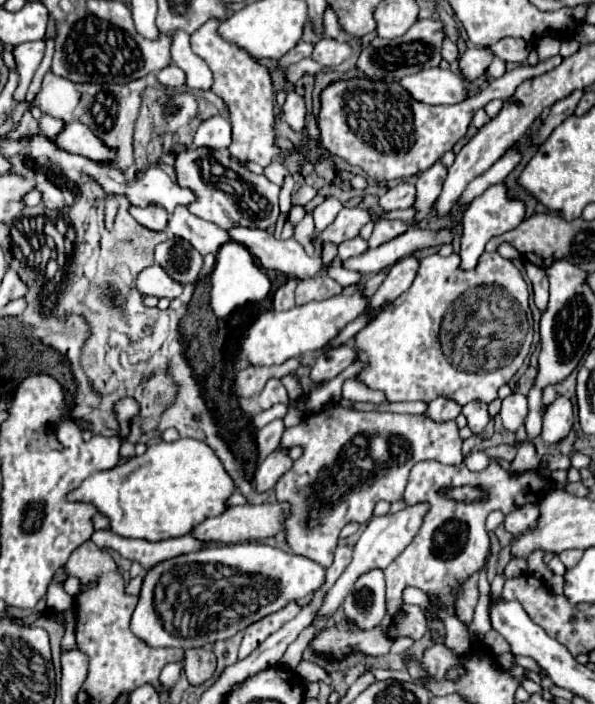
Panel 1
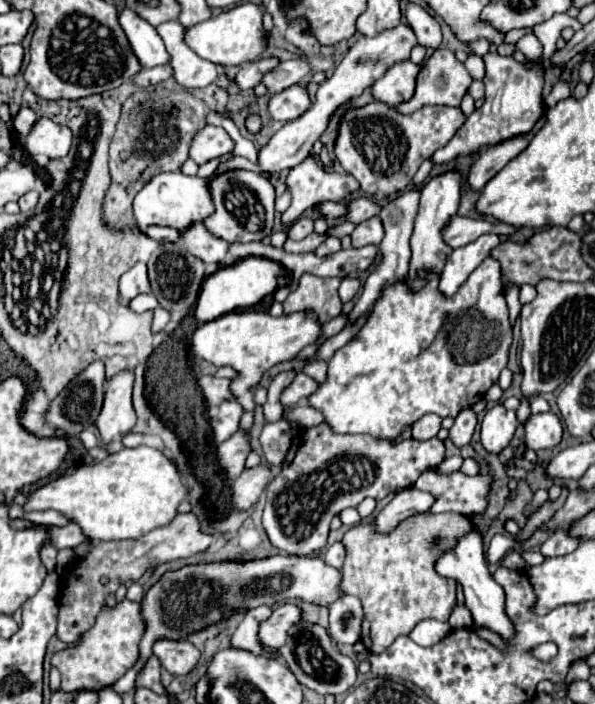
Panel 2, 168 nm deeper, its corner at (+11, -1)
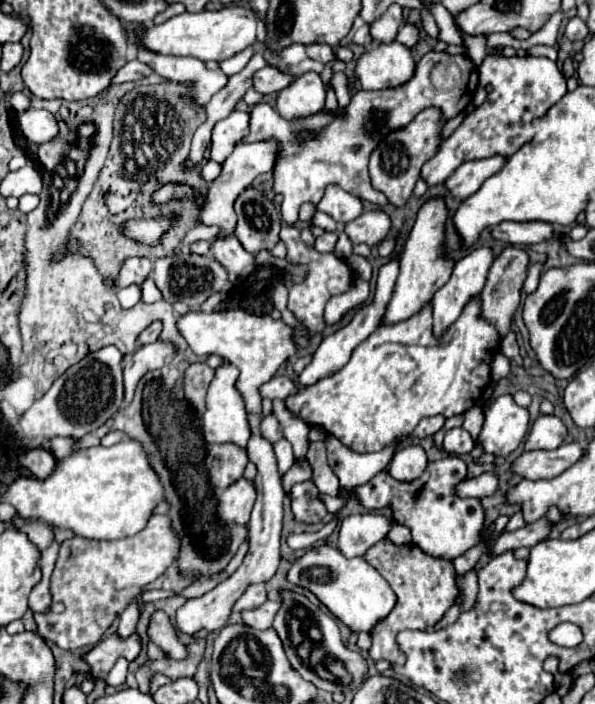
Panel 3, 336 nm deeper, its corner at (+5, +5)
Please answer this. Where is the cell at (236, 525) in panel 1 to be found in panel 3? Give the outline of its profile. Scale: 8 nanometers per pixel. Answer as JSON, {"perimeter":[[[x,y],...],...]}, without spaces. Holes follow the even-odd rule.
{"perimeter":[[[152,516],[138,534],[120,540],[90,540],[80,536],[64,540],[60,544],[58,562],[50,578],[50,594],[52,594],[50,612],[44,614],[34,612],[38,634],[64,650],[76,650],[82,646],[98,644],[104,632],[110,628],[110,624],[126,610],[128,604],[132,604],[142,594],[146,584],[154,582],[174,562],[176,554],[178,554],[178,538],[172,534],[166,516]]]}

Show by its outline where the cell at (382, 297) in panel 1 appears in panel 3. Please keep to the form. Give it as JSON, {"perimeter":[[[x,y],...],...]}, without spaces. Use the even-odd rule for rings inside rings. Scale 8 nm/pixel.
{"perimeter":[[[264,416],[262,424],[260,424],[260,434],[270,444],[276,444],[278,440],[282,440],[282,426],[280,426],[280,422],[274,416]]]}

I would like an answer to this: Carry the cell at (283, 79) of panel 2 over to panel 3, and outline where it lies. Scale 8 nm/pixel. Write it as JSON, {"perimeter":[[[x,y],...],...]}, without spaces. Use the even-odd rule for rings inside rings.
{"perimeter":[[[266,66],[252,76],[252,88],[260,94],[274,94],[274,92],[280,92],[282,88],[286,88],[292,80],[294,80],[292,76],[280,72],[278,68]]]}

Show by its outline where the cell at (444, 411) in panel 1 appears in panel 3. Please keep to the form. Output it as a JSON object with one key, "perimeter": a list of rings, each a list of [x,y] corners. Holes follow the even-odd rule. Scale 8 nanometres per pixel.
{"perimeter":[[[442,416],[422,418],[420,424],[414,428],[412,436],[414,436],[414,438],[428,438],[428,436],[434,436],[442,426],[444,426],[444,418],[442,418]]]}

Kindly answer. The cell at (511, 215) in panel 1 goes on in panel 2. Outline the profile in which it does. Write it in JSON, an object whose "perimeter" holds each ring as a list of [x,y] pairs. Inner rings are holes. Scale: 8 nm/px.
{"perimeter":[[[490,232],[490,234],[482,234],[478,236],[474,242],[456,248],[442,274],[440,274],[440,292],[446,296],[452,296],[458,286],[468,278],[468,274],[472,274],[472,270],[476,266],[480,266],[480,262],[490,254],[490,250],[500,242],[500,236]]]}

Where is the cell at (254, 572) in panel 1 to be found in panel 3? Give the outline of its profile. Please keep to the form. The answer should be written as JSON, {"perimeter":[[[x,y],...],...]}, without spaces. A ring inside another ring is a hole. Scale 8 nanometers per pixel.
{"perimeter":[[[328,544],[298,558],[288,572],[288,580],[314,592],[318,600],[352,632],[370,632],[396,604],[394,590],[376,568],[372,568],[364,558],[346,558],[338,548]]]}

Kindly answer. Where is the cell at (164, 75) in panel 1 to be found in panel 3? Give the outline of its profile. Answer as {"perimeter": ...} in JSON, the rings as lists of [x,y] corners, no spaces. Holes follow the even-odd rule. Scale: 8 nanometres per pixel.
{"perimeter":[[[130,60],[130,62],[126,62],[126,64],[124,64],[116,74],[114,74],[114,78],[110,80],[110,84],[136,82],[136,80],[148,76],[148,74],[152,74],[152,68],[150,68],[150,66],[142,64],[140,60]]]}

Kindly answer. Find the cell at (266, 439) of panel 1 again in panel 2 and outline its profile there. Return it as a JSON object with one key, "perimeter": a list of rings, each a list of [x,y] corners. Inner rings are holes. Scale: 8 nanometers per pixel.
{"perimeter":[[[238,430],[232,438],[228,438],[218,446],[220,466],[226,470],[230,480],[240,476],[250,452],[252,452],[252,434],[248,430]]]}

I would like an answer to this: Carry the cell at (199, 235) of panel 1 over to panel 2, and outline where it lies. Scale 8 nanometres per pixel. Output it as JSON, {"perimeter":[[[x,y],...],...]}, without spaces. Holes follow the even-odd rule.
{"perimeter":[[[194,222],[186,230],[182,230],[180,238],[182,238],[182,244],[186,246],[186,250],[206,264],[222,264],[228,248],[230,248],[230,244],[226,240],[210,234],[208,228],[200,222]]]}

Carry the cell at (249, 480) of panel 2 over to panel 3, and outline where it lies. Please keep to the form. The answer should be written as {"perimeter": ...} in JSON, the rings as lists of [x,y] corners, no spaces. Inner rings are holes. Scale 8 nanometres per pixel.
{"perimeter":[[[246,478],[238,480],[230,488],[218,494],[218,518],[222,524],[240,524],[250,522],[250,512],[254,508],[256,492],[254,484]]]}

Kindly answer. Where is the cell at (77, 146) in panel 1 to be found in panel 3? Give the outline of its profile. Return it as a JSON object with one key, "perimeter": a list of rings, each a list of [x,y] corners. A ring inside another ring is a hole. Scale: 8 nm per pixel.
{"perimeter":[[[28,108],[20,116],[20,130],[24,128],[24,136],[32,144],[44,144],[50,142],[58,134],[58,124],[56,118],[48,110],[38,110],[38,108]]]}

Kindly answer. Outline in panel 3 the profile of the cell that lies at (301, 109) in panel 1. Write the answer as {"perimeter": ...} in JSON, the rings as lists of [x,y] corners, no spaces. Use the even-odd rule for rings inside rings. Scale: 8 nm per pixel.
{"perimeter":[[[306,72],[290,82],[284,90],[278,92],[276,110],[280,116],[286,116],[288,120],[298,116],[310,116],[314,112],[320,112],[324,108],[324,82],[320,80],[320,74]]]}

